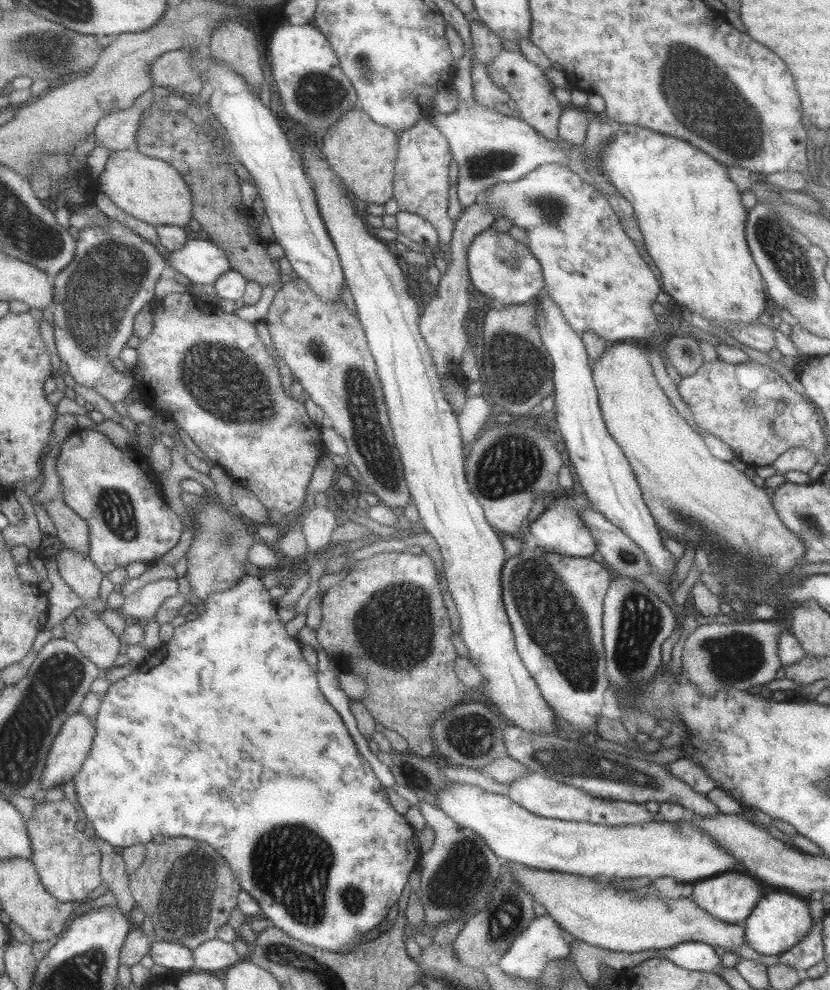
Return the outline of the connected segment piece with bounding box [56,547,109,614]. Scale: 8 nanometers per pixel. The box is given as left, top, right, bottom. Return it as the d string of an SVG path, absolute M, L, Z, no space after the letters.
M65 547L56 558L60 576L69 588L87 603L85 607L89 607L97 614L109 608L108 604L101 604L97 601L99 592L101 592L101 582L106 573L99 570L93 559Z

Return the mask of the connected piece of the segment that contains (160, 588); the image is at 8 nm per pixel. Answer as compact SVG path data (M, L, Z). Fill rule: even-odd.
M162 578L147 583L133 594L126 597L126 603L121 610L116 610L128 621L128 624L145 623L155 620L155 615L161 610L162 604L172 596L179 594L177 580Z

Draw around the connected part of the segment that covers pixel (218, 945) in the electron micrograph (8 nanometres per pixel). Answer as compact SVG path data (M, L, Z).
M219 937L208 940L194 951L196 970L217 972L217 970L230 969L241 962L235 946L225 942Z

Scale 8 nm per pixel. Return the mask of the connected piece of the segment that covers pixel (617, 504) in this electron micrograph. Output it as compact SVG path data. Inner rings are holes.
M545 293L537 296L538 314L535 317L541 342L551 357L554 370L554 408L560 435L568 452L577 483L585 492L592 508L611 524L627 534L635 546L643 550L655 575L668 579L673 572L673 556L663 547L659 527L653 521L644 504L641 490L635 481L627 459L619 445L607 432L598 403L598 394L592 379L590 358L587 356L579 334L572 330L563 318L559 307Z

